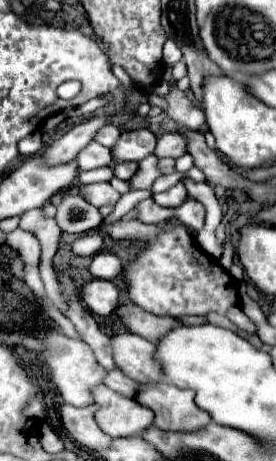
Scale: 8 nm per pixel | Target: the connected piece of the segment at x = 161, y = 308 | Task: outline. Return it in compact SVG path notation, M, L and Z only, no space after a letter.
M169 225L161 231L159 237L151 239L147 243L147 247L139 253L139 257L125 267L125 279L129 283L131 301L149 313L167 315L167 317L183 317L183 315L207 315L207 313L215 311L215 313L221 313L227 319L231 319L239 329L243 329L247 333L257 331L257 325L241 311L239 293L237 293L239 283L225 269L221 269L213 257L209 257L207 253L203 253L197 247L197 243L193 241L193 237L189 235L189 231L183 225L173 225L173 227Z

